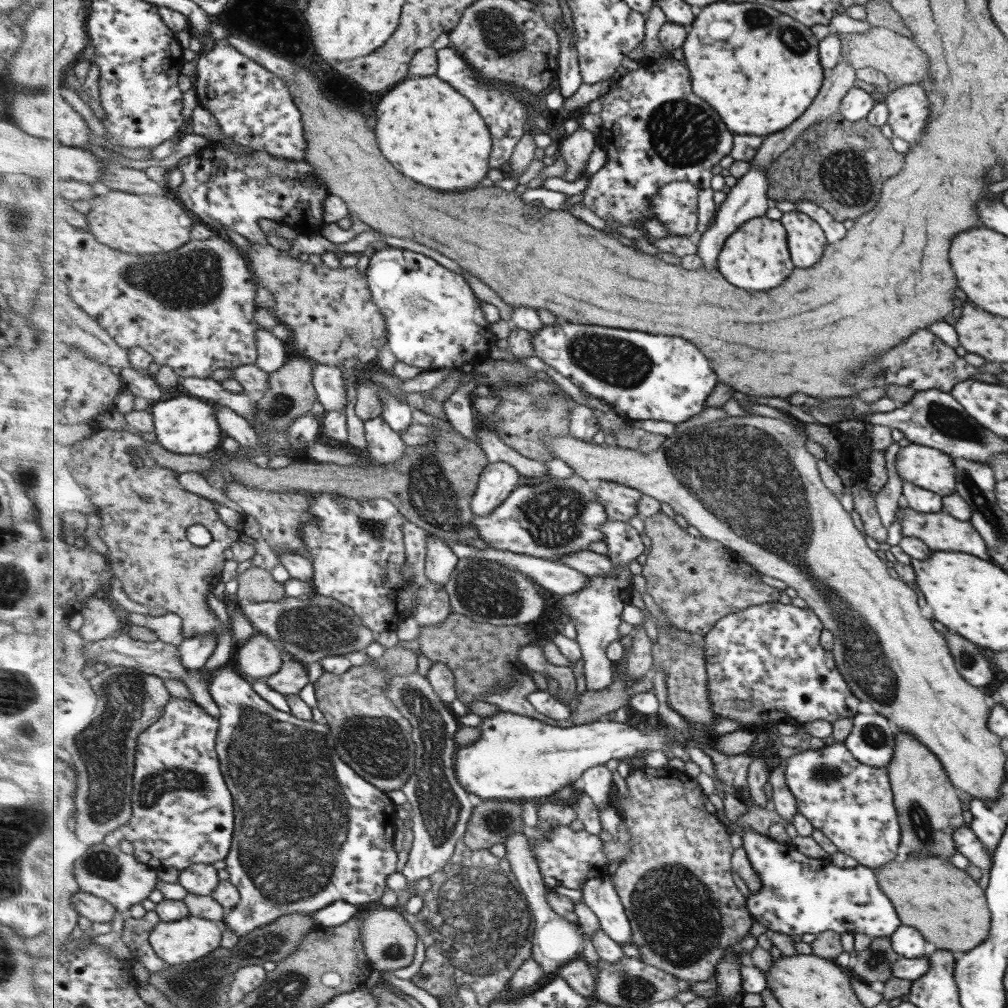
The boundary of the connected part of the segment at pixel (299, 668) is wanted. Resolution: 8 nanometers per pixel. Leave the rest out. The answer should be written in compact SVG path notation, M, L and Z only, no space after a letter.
M289 660L283 664L279 673L265 679L266 683L284 695L298 695L309 684L309 676L305 664L297 660Z

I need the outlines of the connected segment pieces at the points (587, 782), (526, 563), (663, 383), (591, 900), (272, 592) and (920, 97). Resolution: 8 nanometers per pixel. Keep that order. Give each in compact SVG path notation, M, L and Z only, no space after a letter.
M605 764L591 767L583 773L579 788L585 790L591 798L596 808L603 812L605 808L611 806L611 789L613 784L613 771L609 770Z
M447 541L449 546L452 546L453 551L459 558L483 558L484 560L491 560L492 562L499 562L508 566L512 570L517 570L527 577L531 577L533 581L543 589L553 593L555 595L568 596L577 594L581 590L584 590L589 582L589 577L579 570L570 568L567 564L559 561L551 561L543 558L534 558L530 555L518 554L509 550L497 550L487 548L485 550L477 550L471 545L461 543L459 541Z
M560 320L559 325L546 325L540 332L533 333L533 347L536 356L543 362L582 390L608 403L613 413L619 413L626 420L659 420L683 424L705 410L707 398L710 398L720 383L719 375L709 358L693 342L679 336L657 336L637 330L615 330L603 326L581 326Z
M611 876L593 878L583 884L582 901L593 909L599 917L601 928L619 944L633 944L633 927L631 927L630 915L626 913L626 907Z
M251 567L237 577L238 600L242 602L271 603L281 601L285 595L285 586L277 582L272 572L263 567Z
M907 84L886 93L882 99L888 116L886 125L897 138L909 144L917 143L923 135L929 110L925 91L918 84Z

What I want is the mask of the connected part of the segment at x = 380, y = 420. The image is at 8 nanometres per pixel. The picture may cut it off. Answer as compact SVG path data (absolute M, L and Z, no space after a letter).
M382 416L363 423L367 441L366 454L377 466L397 464L405 456L409 445Z

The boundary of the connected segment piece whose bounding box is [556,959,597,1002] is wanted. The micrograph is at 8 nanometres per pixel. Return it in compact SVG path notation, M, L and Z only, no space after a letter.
M577 959L562 966L556 973L567 979L570 985L579 991L588 1001L596 998L597 968L591 966L584 959Z

